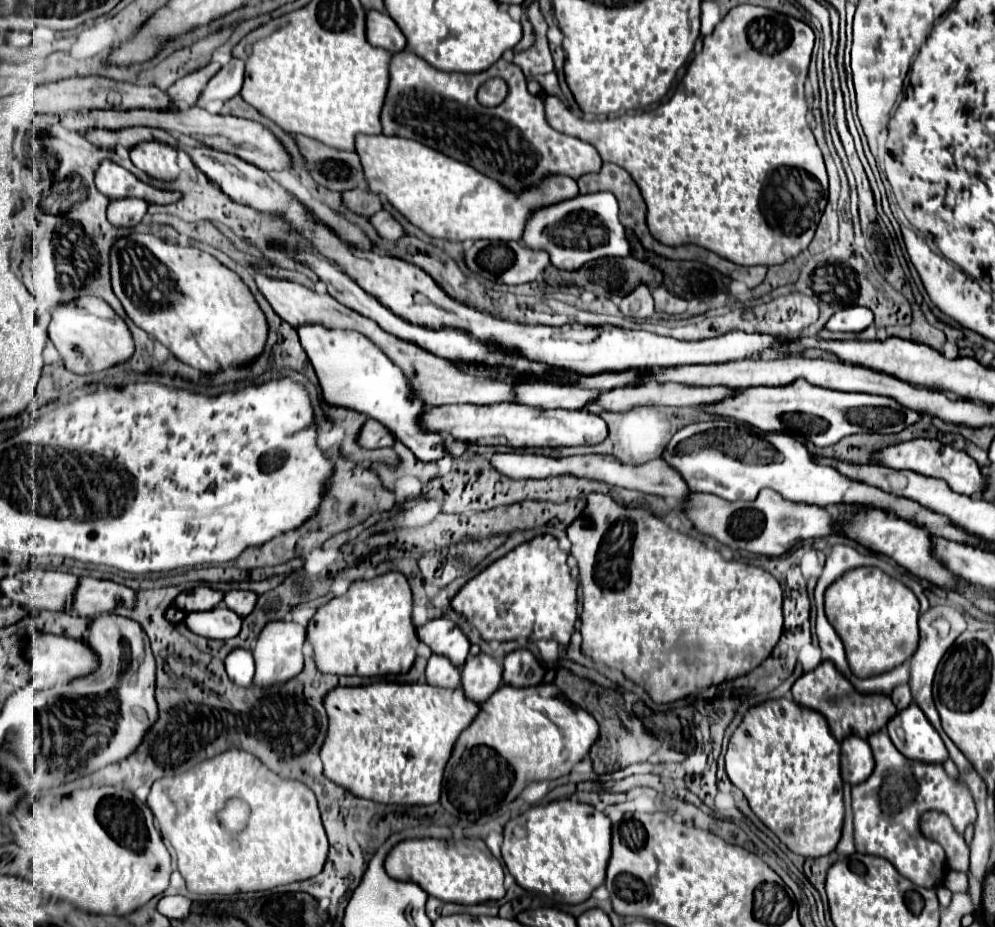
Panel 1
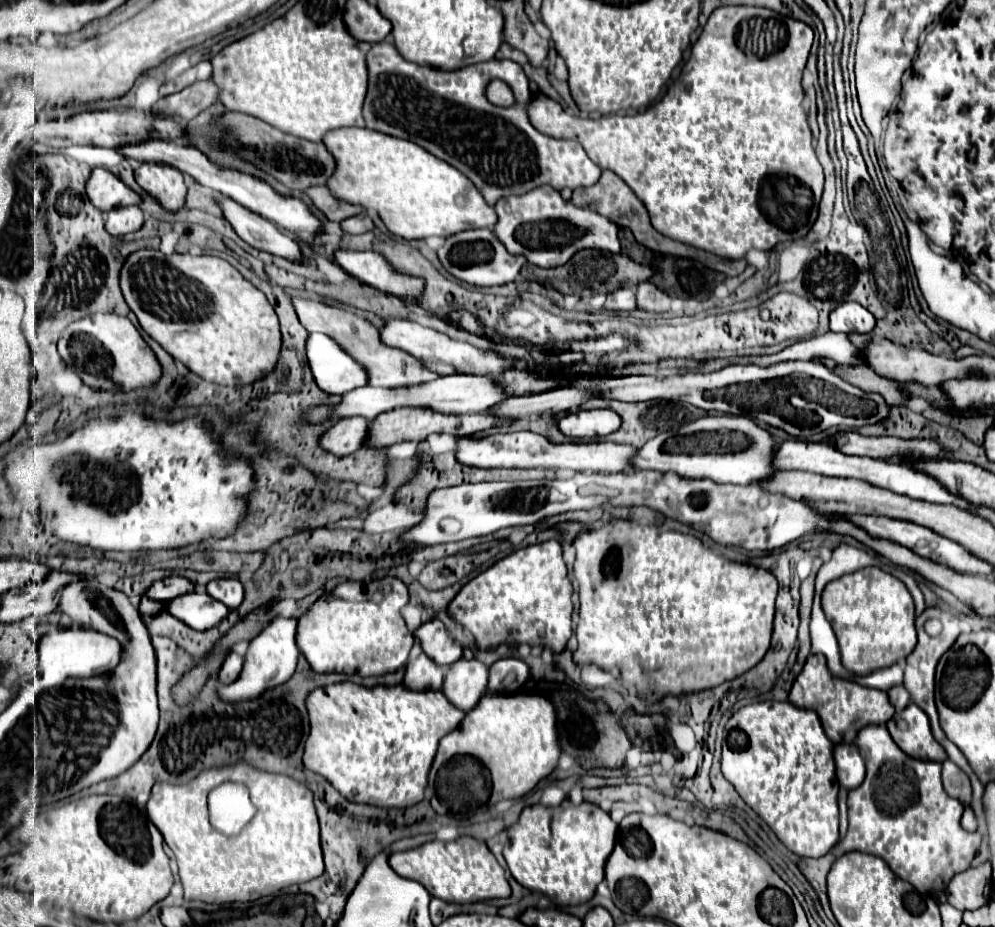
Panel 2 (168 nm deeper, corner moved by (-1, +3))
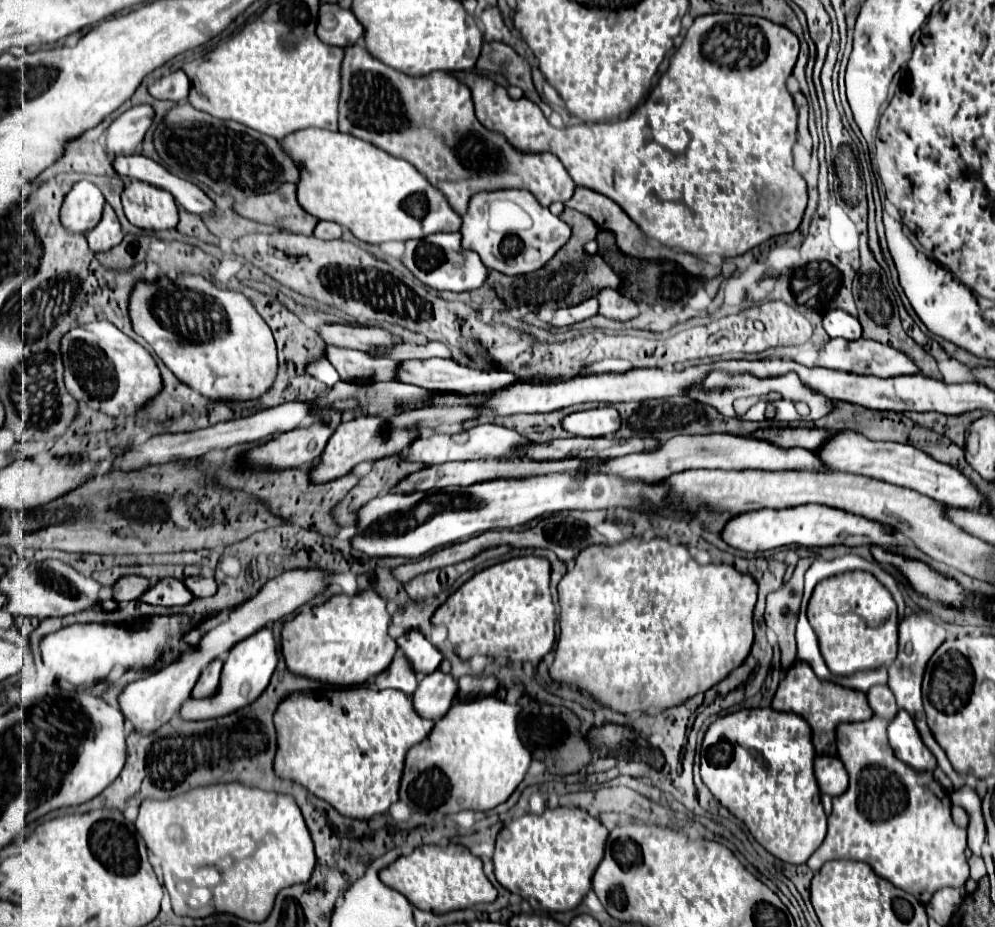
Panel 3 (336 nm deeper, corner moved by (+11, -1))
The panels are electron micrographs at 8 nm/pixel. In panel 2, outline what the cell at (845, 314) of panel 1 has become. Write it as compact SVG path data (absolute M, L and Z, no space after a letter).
M843 303L831 313L829 327L839 333L871 333L875 317L859 303Z

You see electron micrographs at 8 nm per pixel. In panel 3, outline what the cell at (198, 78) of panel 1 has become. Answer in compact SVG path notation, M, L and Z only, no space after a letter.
M181 69L173 71L167 77L161 77L149 85L149 95L155 99L169 99L169 101L179 103L179 101L187 99L187 93L189 93L189 79Z

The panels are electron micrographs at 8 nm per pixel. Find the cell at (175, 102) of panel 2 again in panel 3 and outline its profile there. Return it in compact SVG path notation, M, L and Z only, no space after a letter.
M137 105L119 115L107 129L105 151L107 155L133 155L135 147L143 141L143 133L149 129L153 109L149 105Z

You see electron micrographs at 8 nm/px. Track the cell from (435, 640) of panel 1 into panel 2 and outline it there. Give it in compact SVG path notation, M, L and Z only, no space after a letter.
M431 619L423 623L417 631L415 637L421 641L423 651L439 665L451 665L463 657L463 647L451 639L447 627L439 619Z

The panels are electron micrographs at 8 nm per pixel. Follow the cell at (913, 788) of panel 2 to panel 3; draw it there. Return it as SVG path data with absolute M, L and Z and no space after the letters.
M871 717L869 721L861 721L861 723L843 723L843 725L839 725L839 729L837 729L837 755L839 755L839 759L843 761L843 765L845 765L845 769L847 769L847 773L849 773L849 789L847 789L843 795L833 798L833 811L831 811L831 815L828 816L825 841L823 841L823 843L819 845L819 849L809 857L807 865L811 867L811 871L817 873L817 871L821 869L821 865L827 863L827 861L836 859L863 861L863 863L871 865L871 869L873 869L879 877L891 881L895 887L899 887L899 889L911 893L913 897L917 897L919 901L927 903L935 891L939 891L939 889L943 889L943 887L959 889L959 887L963 887L963 883L967 881L967 877L969 877L969 865L967 865L967 859L965 859L967 833L965 833L965 829L961 829L961 827L957 827L957 825L953 823L953 819L951 819L951 801L949 801L949 795L947 795L947 791L945 791L941 785L935 783L933 775L931 775L931 773L913 771L911 767L907 767L905 763L901 763L901 761L893 755L893 749L889 747L889 741L885 739L885 735L887 735L887 725L889 725L889 723L887 723L885 719L879 719L879 717Z

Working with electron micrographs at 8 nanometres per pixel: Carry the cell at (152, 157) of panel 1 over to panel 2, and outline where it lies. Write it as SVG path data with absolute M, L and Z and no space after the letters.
M141 163L139 169L135 171L135 179L163 207L177 211L185 205L187 185L179 169L159 163Z

